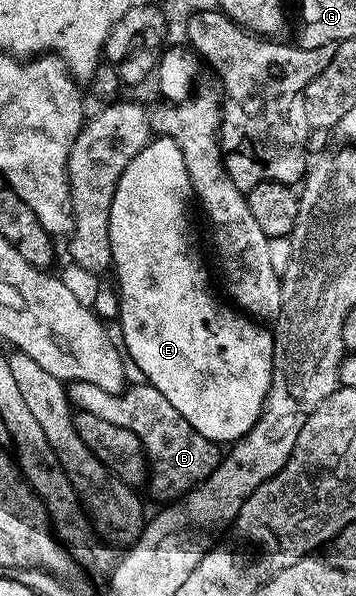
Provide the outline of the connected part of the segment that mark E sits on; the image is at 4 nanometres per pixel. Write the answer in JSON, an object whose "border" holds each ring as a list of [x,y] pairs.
{"border":[[[152,137],[151,143],[145,148],[141,148],[141,152],[137,152],[137,156],[133,156],[133,160],[129,160],[125,172],[121,172],[119,183],[113,192],[113,204],[109,208],[111,265],[120,299],[117,325],[123,330],[129,356],[144,372],[147,382],[153,388],[157,388],[157,392],[161,392],[161,396],[165,396],[165,400],[169,400],[169,404],[173,404],[173,408],[177,408],[177,412],[181,412],[181,416],[185,416],[185,420],[189,420],[189,424],[193,424],[193,428],[197,432],[201,432],[201,436],[205,436],[210,442],[216,444],[224,444],[223,442],[234,444],[250,432],[253,424],[257,424],[257,420],[263,411],[263,404],[267,400],[267,393],[271,387],[271,361],[275,351],[275,339],[272,331],[268,327],[267,330],[263,327],[266,325],[244,316],[238,309],[228,305],[226,301],[223,301],[224,303],[219,302],[218,296],[210,290],[211,278],[207,275],[206,268],[203,267],[203,258],[199,255],[198,248],[195,247],[194,236],[186,230],[187,197],[190,199],[192,194],[191,177],[187,171],[185,156],[181,152],[181,148],[175,143],[174,138]]]}

